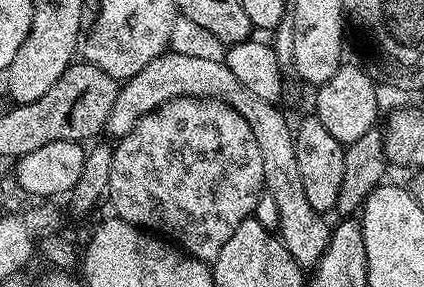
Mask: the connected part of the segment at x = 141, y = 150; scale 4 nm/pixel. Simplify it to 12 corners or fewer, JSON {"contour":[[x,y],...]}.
{"contour":[[177,97],[117,138],[121,221],[213,263],[253,214],[262,148]]}

